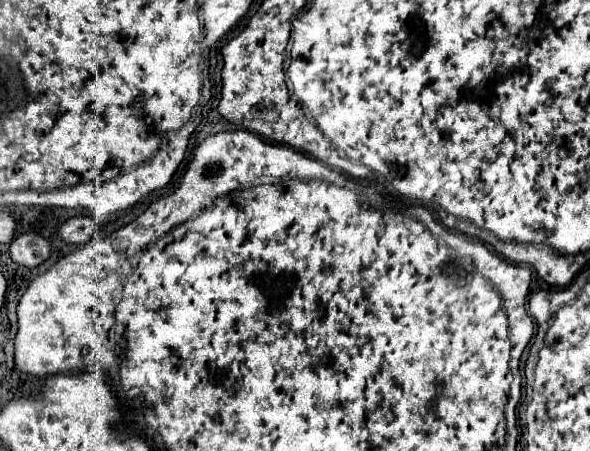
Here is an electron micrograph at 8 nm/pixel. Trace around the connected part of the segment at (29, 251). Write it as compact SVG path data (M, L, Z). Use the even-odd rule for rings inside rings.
M22 233L10 243L10 257L14 263L24 267L38 267L50 257L52 245L48 239L44 239L40 233Z

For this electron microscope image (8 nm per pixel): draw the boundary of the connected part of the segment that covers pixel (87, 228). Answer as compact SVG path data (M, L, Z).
M80 215L80 217L72 217L68 219L62 227L60 227L60 237L66 243L76 243L76 245L84 245L94 237L96 231L96 221L94 217L88 215Z

